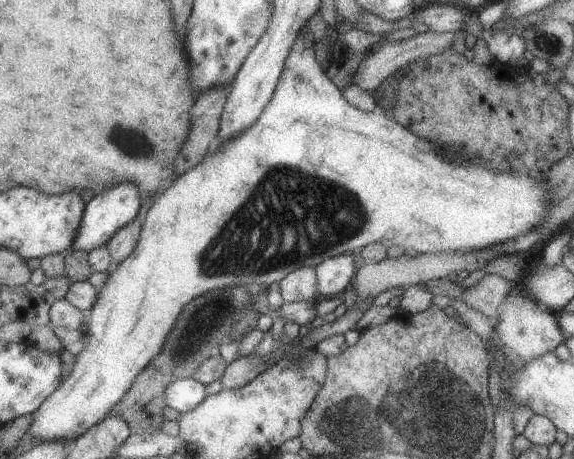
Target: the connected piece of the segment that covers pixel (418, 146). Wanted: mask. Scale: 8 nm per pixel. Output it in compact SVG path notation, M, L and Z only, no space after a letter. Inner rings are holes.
M308 29L299 31L299 35L297 35L291 48L291 53L285 60L275 93L271 97L271 101L267 102L267 107L261 113L261 117L255 121L255 125L251 125L243 133L235 135L233 139L225 141L223 145L216 144L213 149L208 150L203 161L196 165L194 171L189 170L181 174L168 189L157 195L154 205L146 215L142 238L135 253L121 265L118 265L117 271L108 276L107 285L105 285L105 289L101 290L101 297L90 312L89 331L85 335L85 348L77 356L72 374L64 379L63 385L43 403L43 407L34 413L32 426L27 431L33 435L33 439L37 439L39 442L78 440L91 427L105 421L115 407L123 401L123 397L130 392L131 387L137 381L137 377L140 377L141 373L161 355L163 345L167 343L169 331L173 329L183 307L193 297L199 297L207 291L221 289L221 287L233 287L233 285L258 288L260 285L268 286L275 282L279 283L296 268L316 267L325 259L359 251L366 244L371 243L382 243L387 248L399 246L405 253L413 250L418 254L437 253L439 251L481 251L487 247L495 247L495 245L513 241L519 235L525 235L531 229L535 229L537 225L541 225L545 215L547 215L549 203L551 203L551 193L549 193L544 181L537 181L537 177L527 173L525 167L515 173L508 171L503 173L503 171L495 171L491 167L485 169L484 166L475 163L473 165L457 165L457 162L443 159L441 152L434 148L430 141L421 139L413 131L405 129L387 114L379 111L365 113L357 109L345 99L342 90L335 86L333 81L327 77L326 69L317 62L315 57L316 44Z

